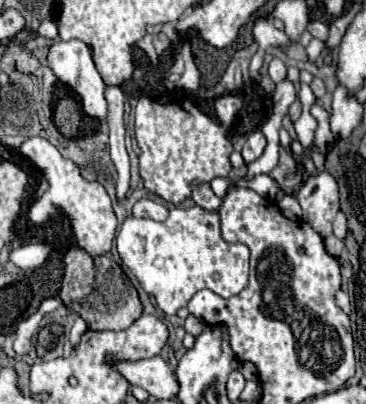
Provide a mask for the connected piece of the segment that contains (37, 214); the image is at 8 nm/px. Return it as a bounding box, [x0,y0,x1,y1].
[19,137,117,255]

